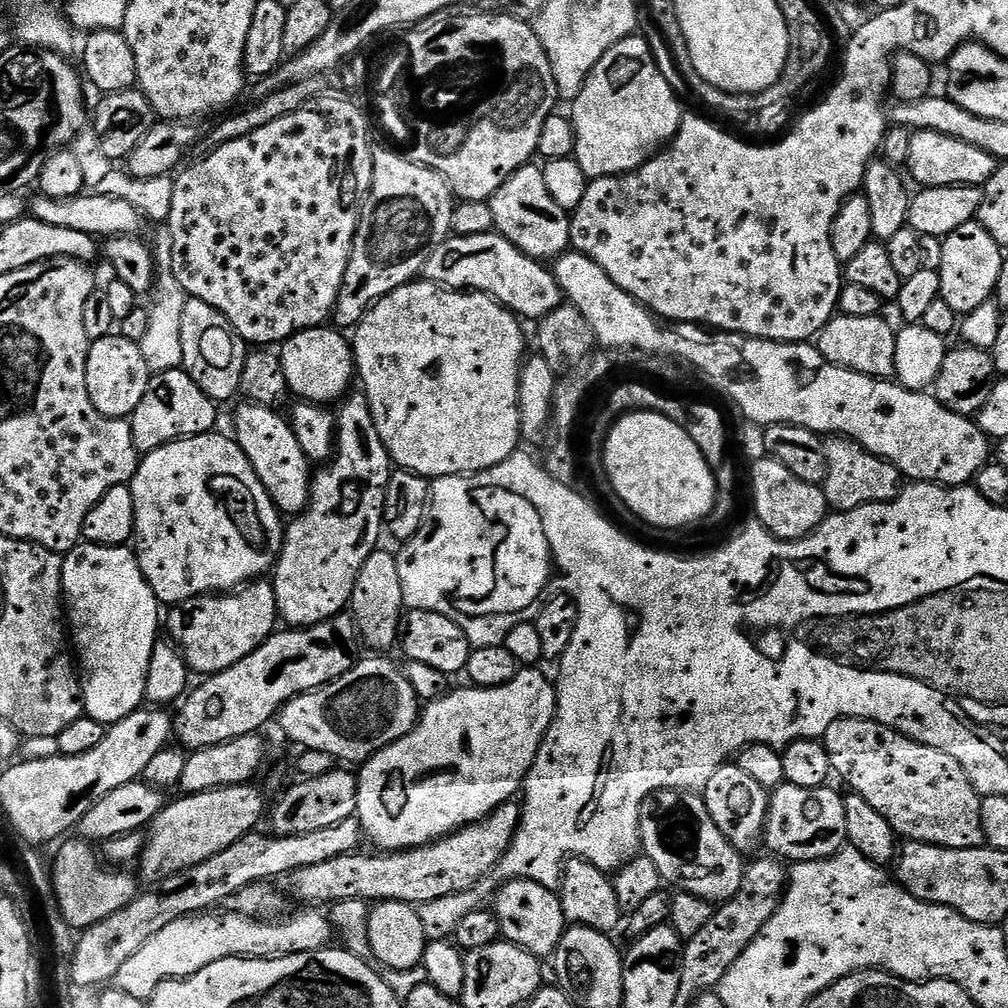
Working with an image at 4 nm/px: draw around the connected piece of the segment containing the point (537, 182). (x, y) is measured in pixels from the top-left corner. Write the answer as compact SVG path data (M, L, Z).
M539 163L523 164L500 189L492 195L490 205L495 231L506 237L520 252L541 262L555 261L569 251L572 242L570 214L554 202L550 190L546 190L546 178Z

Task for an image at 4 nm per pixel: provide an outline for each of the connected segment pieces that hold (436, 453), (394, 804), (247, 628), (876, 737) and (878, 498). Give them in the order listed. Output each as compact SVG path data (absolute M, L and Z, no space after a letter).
M413 282L404 284L398 290L394 290L389 296L383 296L378 303L372 305L371 310L362 318L362 322L357 324L354 329L354 339L351 341L354 359L356 362L356 370L358 380L362 385L362 391L368 397L368 405L372 411L374 418L374 426L378 426L378 434L382 438L382 442L386 446L388 455L392 458L392 463L397 469L405 472L413 472L419 476L435 478L437 476L466 476L474 472L485 472L487 468L493 468L501 464L506 458L510 458L521 447L522 437L520 434L520 407L518 406L518 382L520 381L520 369L526 359L526 351L524 352L524 332L520 329L521 321L517 319L508 309L502 307L498 301L492 299L491 296L485 296L483 292L470 292L467 290L453 290L450 288L441 288L440 285L431 282Z
M524 666L517 671L506 686L494 686L493 688L478 688L475 686L463 686L455 692L449 690L437 700L425 703L416 721L416 724L398 742L386 746L380 752L375 752L370 759L363 761L358 772L356 789L358 790L358 802L356 803L356 819L360 822L361 833L368 836L377 844L377 849L385 852L401 852L404 848L417 848L423 844L431 844L433 840L441 840L443 836L448 836L459 828L466 827L467 824L477 824L482 818L489 816L498 806L509 803L512 796L521 791L524 787L524 780L528 777L528 771L532 768L534 758L542 746L542 738L550 726L550 722L556 716L556 685L551 679L540 673L541 669L536 666Z
M261 578L247 586L241 587L235 594L209 594L207 596L195 596L184 600L171 609L172 612L166 616L166 632L174 641L180 653L184 655L189 669L193 673L201 672L201 677L207 678L216 675L217 672L234 666L234 662L242 662L246 654L258 650L262 642L272 637L273 632L278 628L278 613L276 610L276 595L271 583Z
M848 716L845 720L834 722L822 737L826 754L830 754L832 771L849 784L857 796L866 798L886 822L896 832L897 837L911 842L917 840L923 844L933 844L939 848L983 848L982 818L980 817L980 793L974 790L966 770L950 754L934 746L919 744L901 732L895 732L890 726L873 720L863 720Z
M832 436L824 440L824 453L828 473L822 487L828 499L828 507L833 513L858 510L858 506L867 504L885 504L900 496L900 471L888 460L870 454L858 442L847 436Z

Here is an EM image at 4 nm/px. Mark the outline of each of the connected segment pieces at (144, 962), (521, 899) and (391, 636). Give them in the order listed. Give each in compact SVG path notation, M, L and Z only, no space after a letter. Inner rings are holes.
M312 906L300 911L304 912L283 918L243 916L235 910L224 912L221 916L197 914L178 918L178 922L170 922L170 926L158 930L158 934L154 934L154 938L150 938L150 942L146 942L142 950L134 954L134 958L122 965L114 981L115 987L147 1002L162 982L184 980L187 976L198 974L198 970L206 970L210 962L222 962L222 958L242 956L246 960L272 960L276 956L329 947L333 943L334 933L327 915Z
M505 880L499 886L494 911L501 937L530 954L541 958L551 957L566 927L559 895L533 880Z
M377 550L362 562L362 570L354 582L350 615L356 621L363 647L368 650L384 650L397 643L402 631L402 617L405 615L402 598L402 582L398 578L398 562L390 551Z

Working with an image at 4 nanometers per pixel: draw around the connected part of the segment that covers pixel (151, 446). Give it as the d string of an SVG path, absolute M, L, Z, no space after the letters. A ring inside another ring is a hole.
M175 368L155 373L142 394L142 402L132 411L130 423L136 451L147 454L163 444L183 440L186 436L203 436L211 433L216 424L217 401L212 400L189 378L187 372Z

